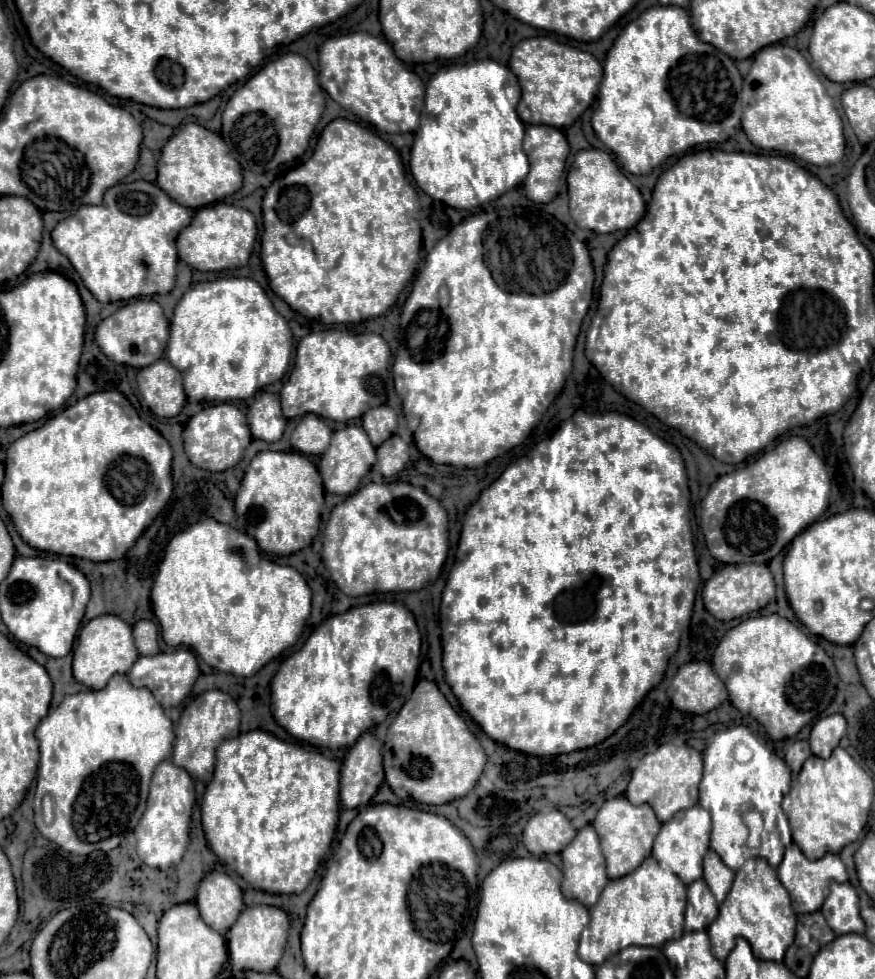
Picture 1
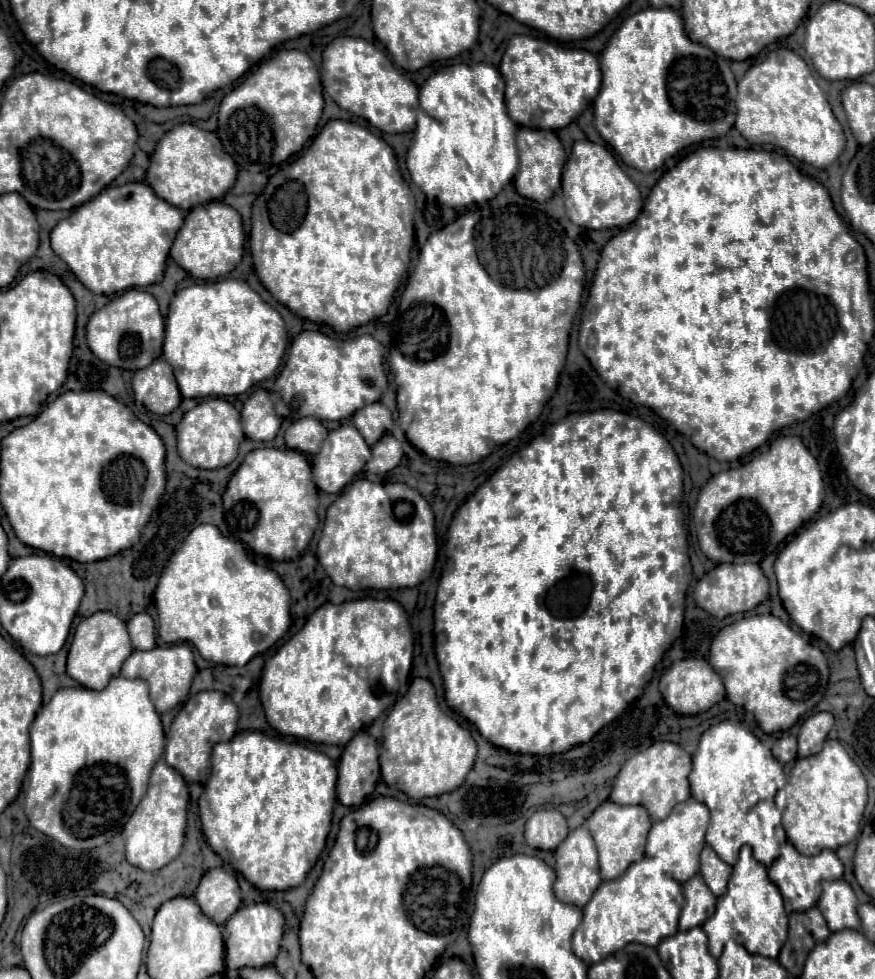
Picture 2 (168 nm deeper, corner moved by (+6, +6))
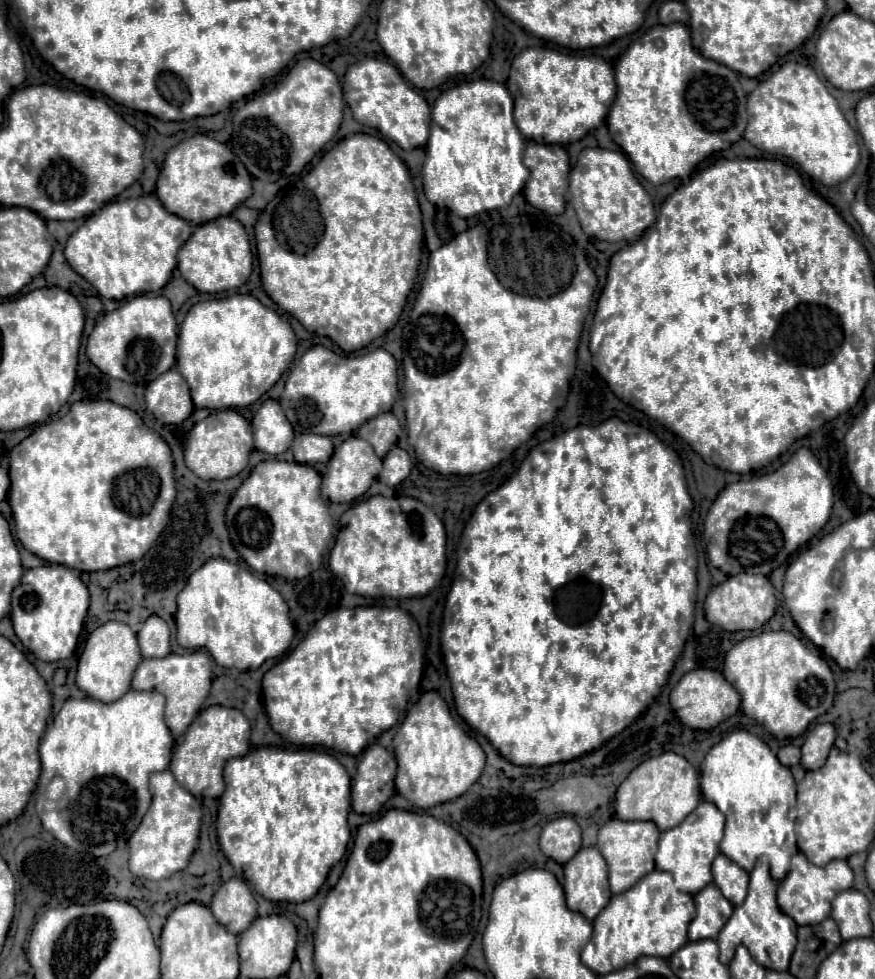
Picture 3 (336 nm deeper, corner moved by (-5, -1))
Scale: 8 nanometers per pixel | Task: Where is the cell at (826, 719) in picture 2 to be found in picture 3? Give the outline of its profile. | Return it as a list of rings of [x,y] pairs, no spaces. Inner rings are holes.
[[[825,723],[825,725],[817,725],[809,731],[803,747],[801,747],[801,765],[811,771],[811,769],[819,769],[823,767],[823,763],[827,761],[827,755],[833,747],[833,741],[837,737],[835,725],[833,723]]]

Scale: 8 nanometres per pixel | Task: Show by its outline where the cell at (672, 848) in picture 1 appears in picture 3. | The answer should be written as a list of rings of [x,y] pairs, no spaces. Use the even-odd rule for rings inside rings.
[[[701,801],[699,807],[685,817],[685,821],[669,831],[661,833],[659,851],[655,855],[655,869],[673,875],[673,883],[679,891],[695,895],[707,883],[711,883],[711,863],[719,853],[719,841],[723,839],[725,815],[707,801]]]

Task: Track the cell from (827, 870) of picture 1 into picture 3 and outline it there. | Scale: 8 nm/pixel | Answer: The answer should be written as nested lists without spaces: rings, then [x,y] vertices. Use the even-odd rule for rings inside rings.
[[[803,853],[793,855],[791,859],[791,871],[783,881],[779,881],[777,887],[777,899],[783,913],[791,915],[797,925],[815,925],[829,917],[831,901],[839,891],[853,887],[853,871],[843,859],[835,859],[825,867],[817,867],[807,861]]]

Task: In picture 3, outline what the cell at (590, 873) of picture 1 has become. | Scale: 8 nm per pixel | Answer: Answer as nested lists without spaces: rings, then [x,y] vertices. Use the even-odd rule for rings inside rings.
[[[583,847],[565,863],[565,897],[571,911],[581,913],[587,921],[607,905],[611,897],[607,863],[597,847]]]

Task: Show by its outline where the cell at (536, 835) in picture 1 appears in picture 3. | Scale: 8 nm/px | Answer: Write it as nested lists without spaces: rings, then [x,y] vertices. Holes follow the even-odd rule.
[[[573,817],[553,819],[543,827],[539,847],[557,863],[567,863],[581,849],[581,829]]]

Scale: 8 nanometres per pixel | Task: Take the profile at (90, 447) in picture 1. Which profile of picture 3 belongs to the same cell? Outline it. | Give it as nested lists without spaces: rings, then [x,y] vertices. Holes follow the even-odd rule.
[[[77,401],[71,405],[69,413],[57,421],[49,421],[41,427],[37,427],[25,441],[21,441],[17,447],[11,451],[11,463],[9,463],[9,477],[11,477],[11,491],[9,491],[9,505],[13,511],[15,519],[15,531],[19,543],[35,553],[37,557],[49,561],[49,563],[59,563],[69,569],[75,569],[79,573],[85,571],[101,571],[101,569],[113,569],[131,561],[141,559],[149,547],[157,541],[161,535],[163,527],[167,525],[169,519],[169,509],[175,501],[175,479],[173,479],[173,457],[169,445],[163,441],[161,435],[151,431],[141,417],[123,405],[117,405],[113,401]]]

